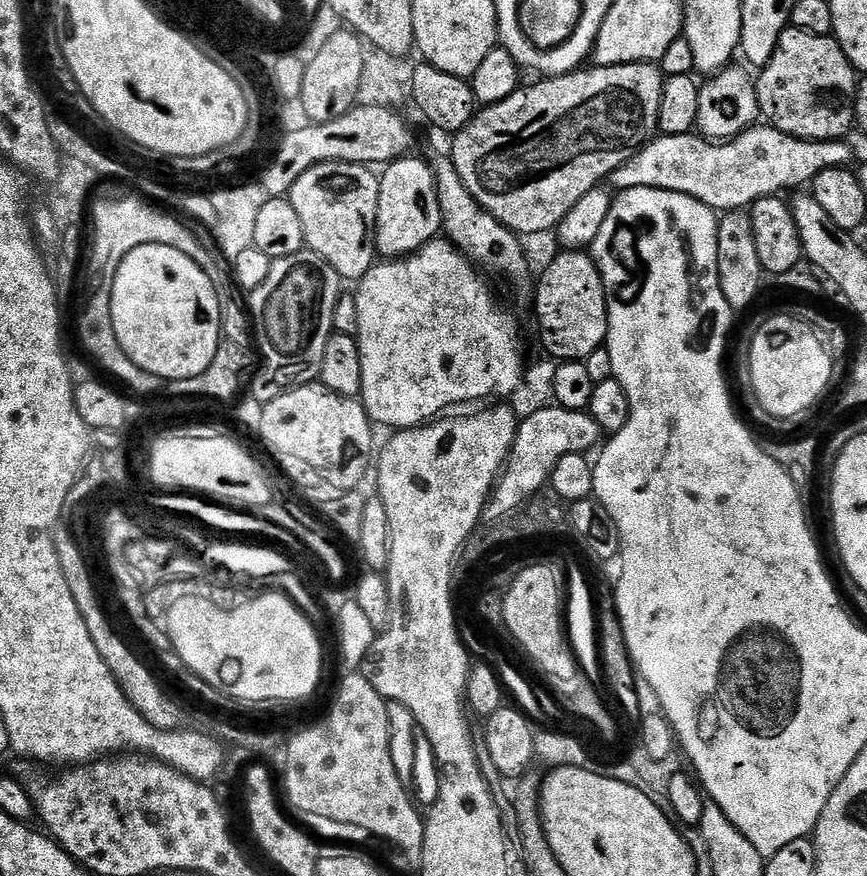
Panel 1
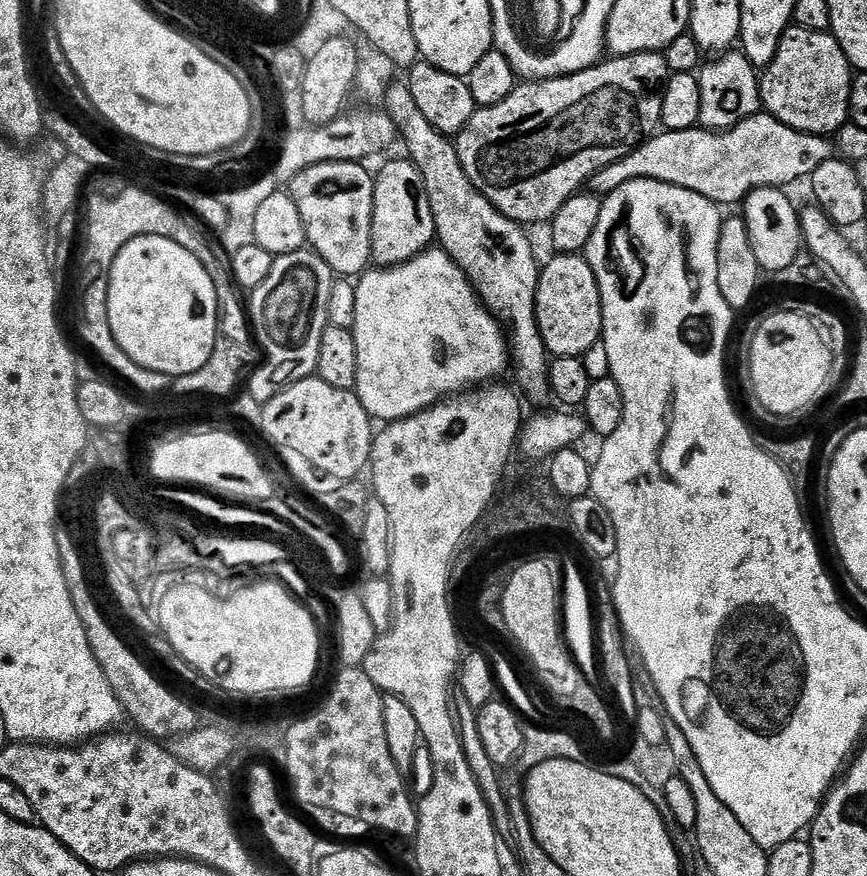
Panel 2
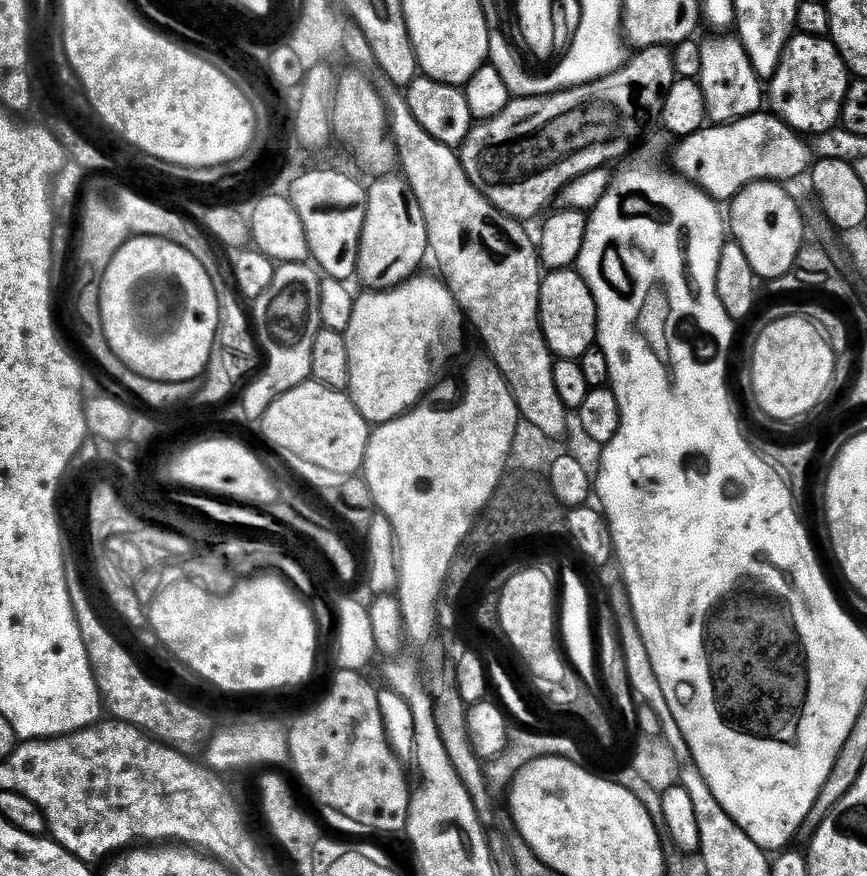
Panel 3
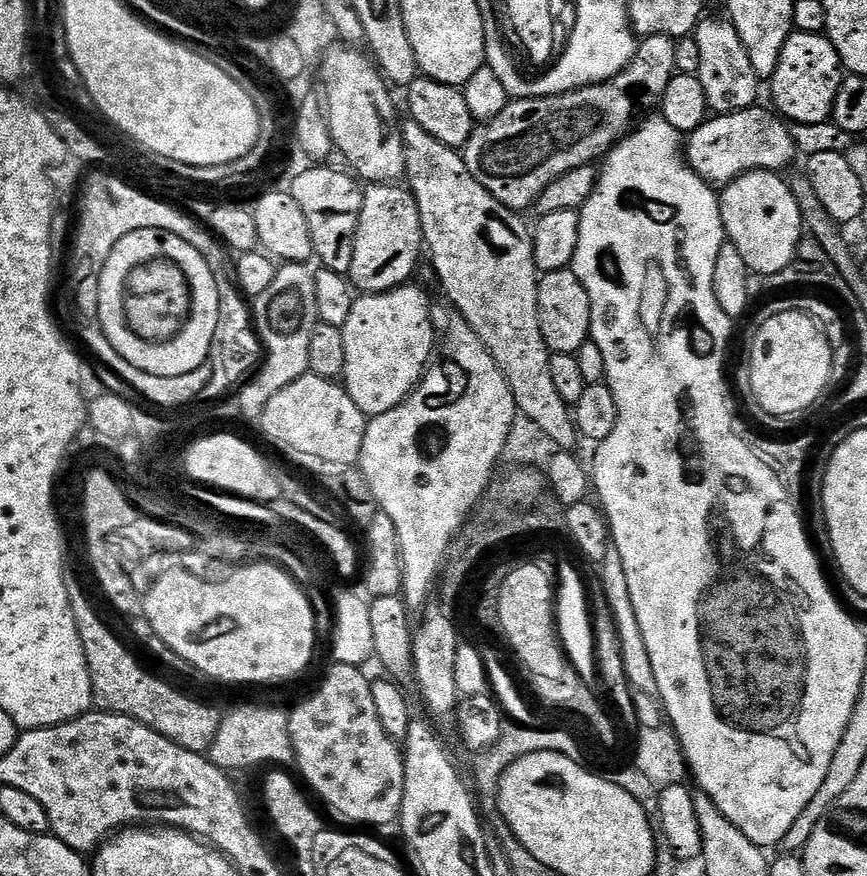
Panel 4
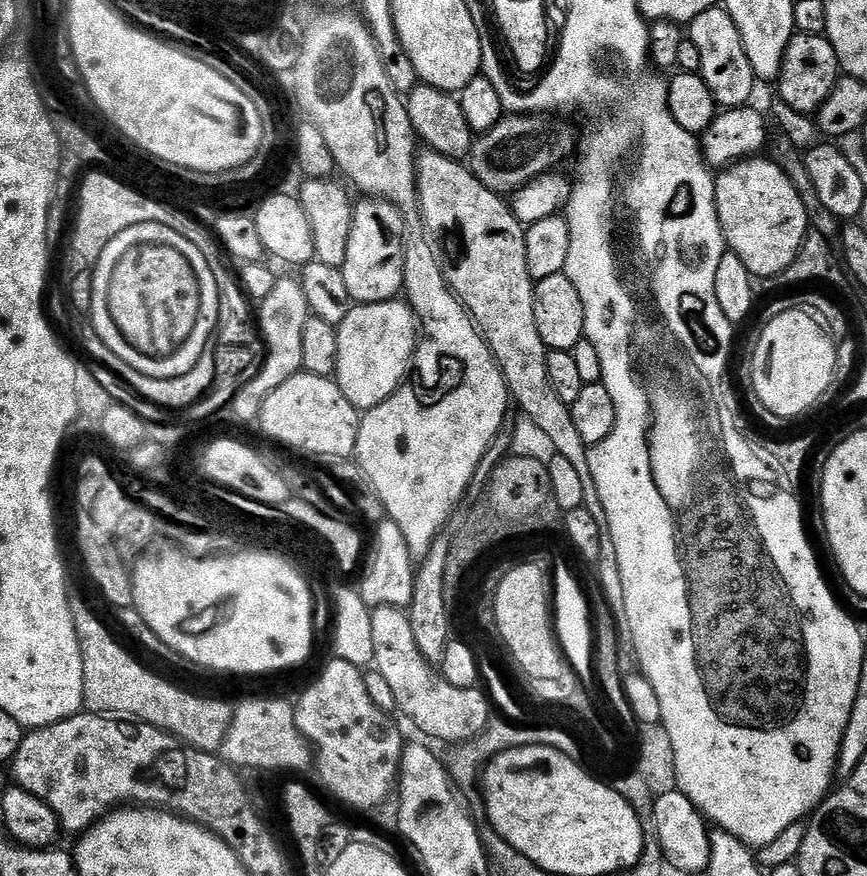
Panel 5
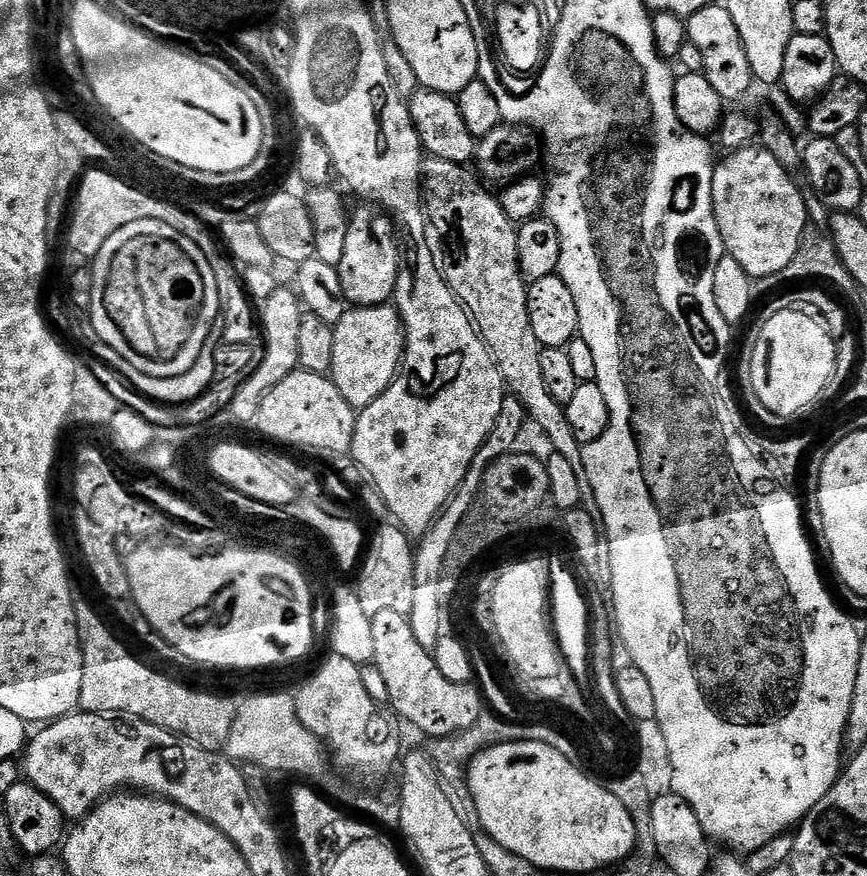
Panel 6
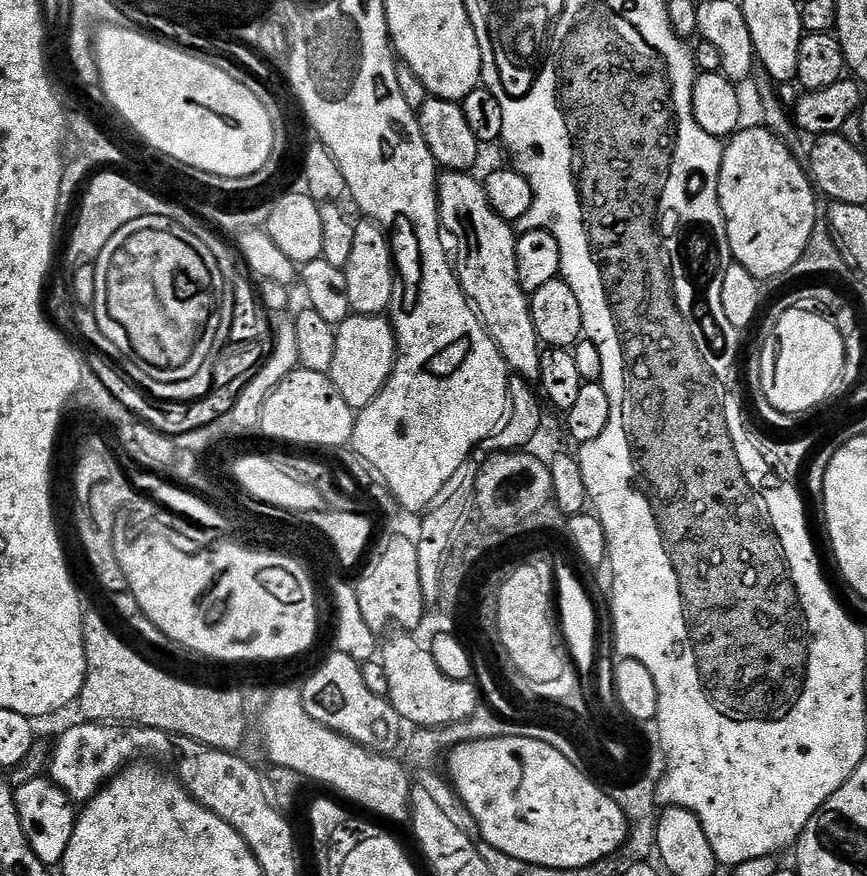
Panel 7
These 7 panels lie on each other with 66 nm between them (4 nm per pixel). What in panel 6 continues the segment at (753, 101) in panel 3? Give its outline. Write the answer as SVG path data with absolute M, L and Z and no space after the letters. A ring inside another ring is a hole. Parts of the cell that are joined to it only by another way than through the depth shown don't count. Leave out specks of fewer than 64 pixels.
M722 4L703 7L702 10L687 17L685 28L688 32L688 41L700 49L703 73L714 90L717 90L726 102L742 99L751 84L754 84L754 77L749 59L746 58L744 47L741 45L741 34L734 23L734 18L730 17L728 8Z

